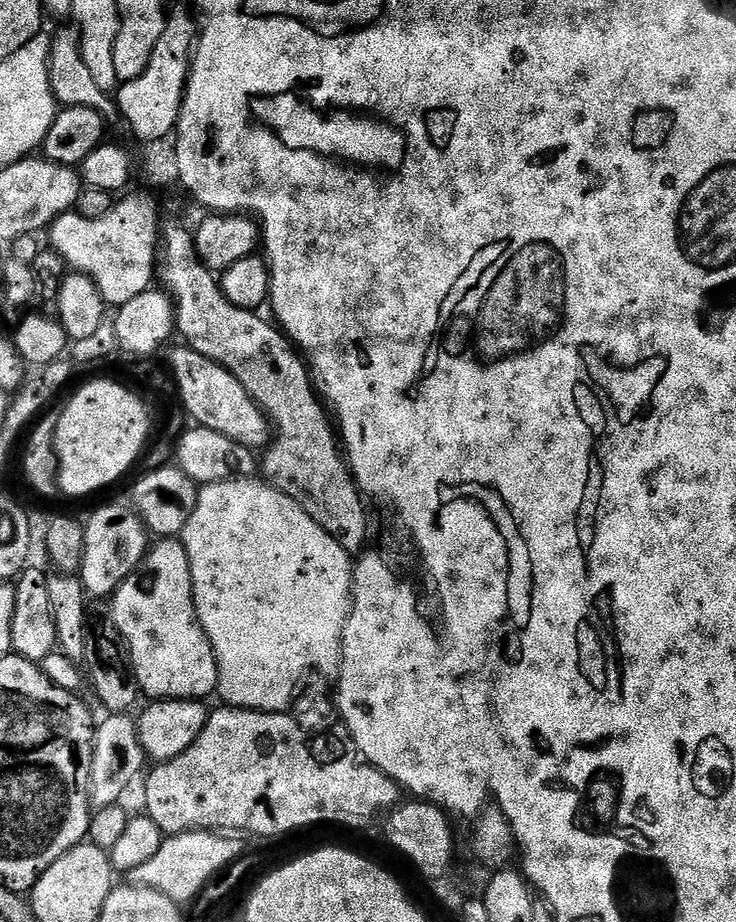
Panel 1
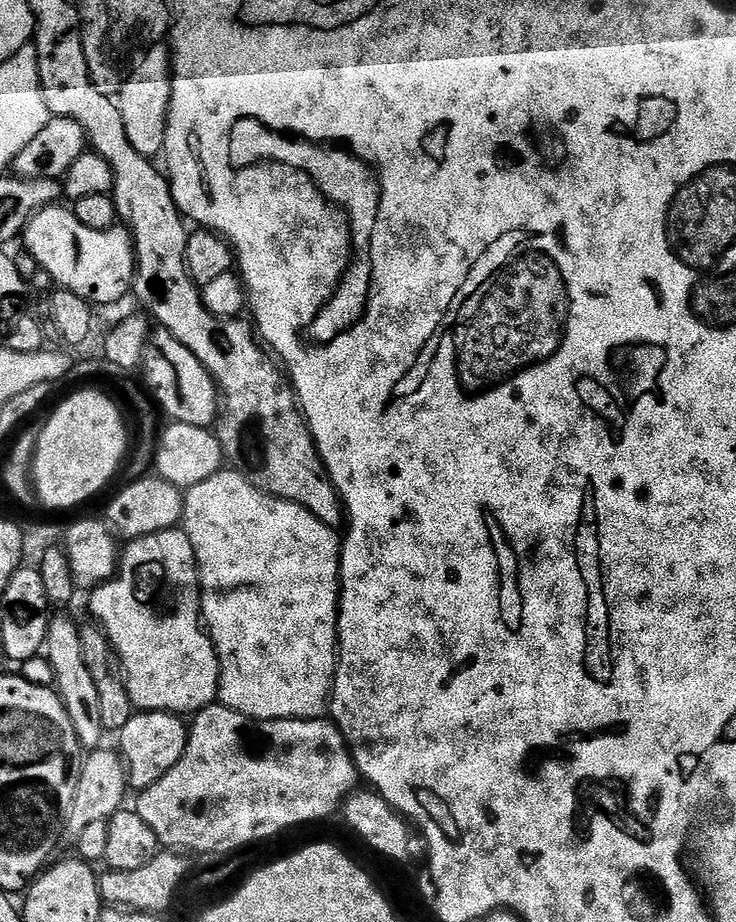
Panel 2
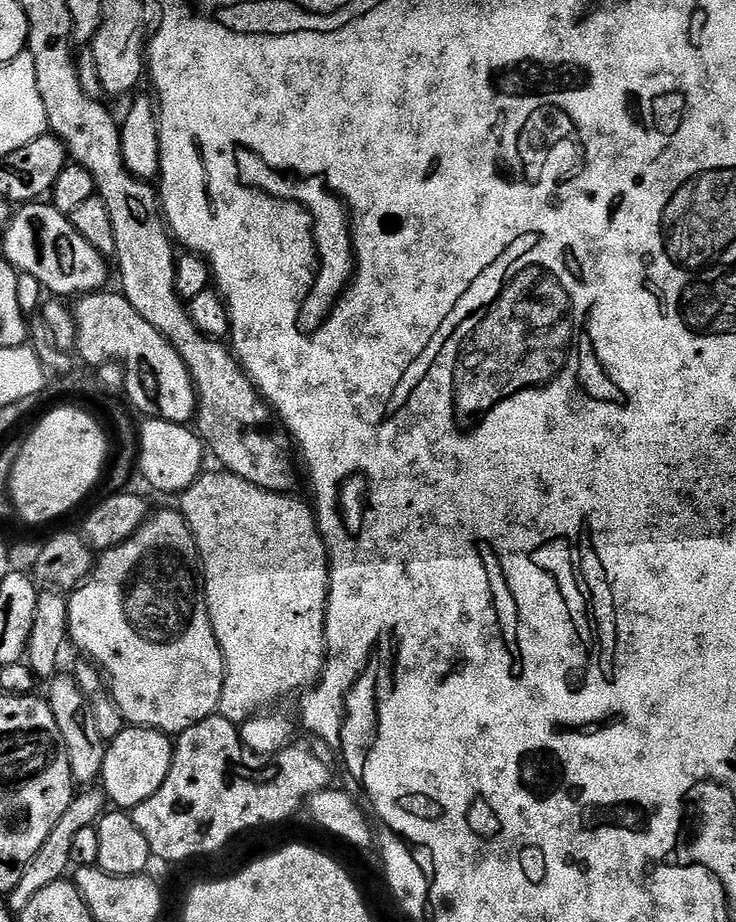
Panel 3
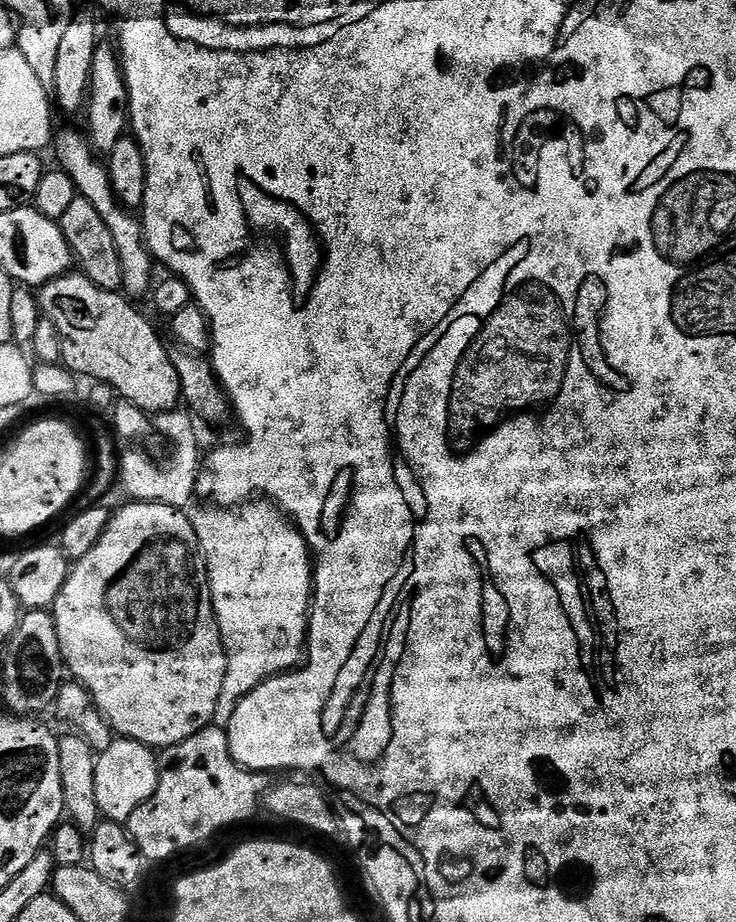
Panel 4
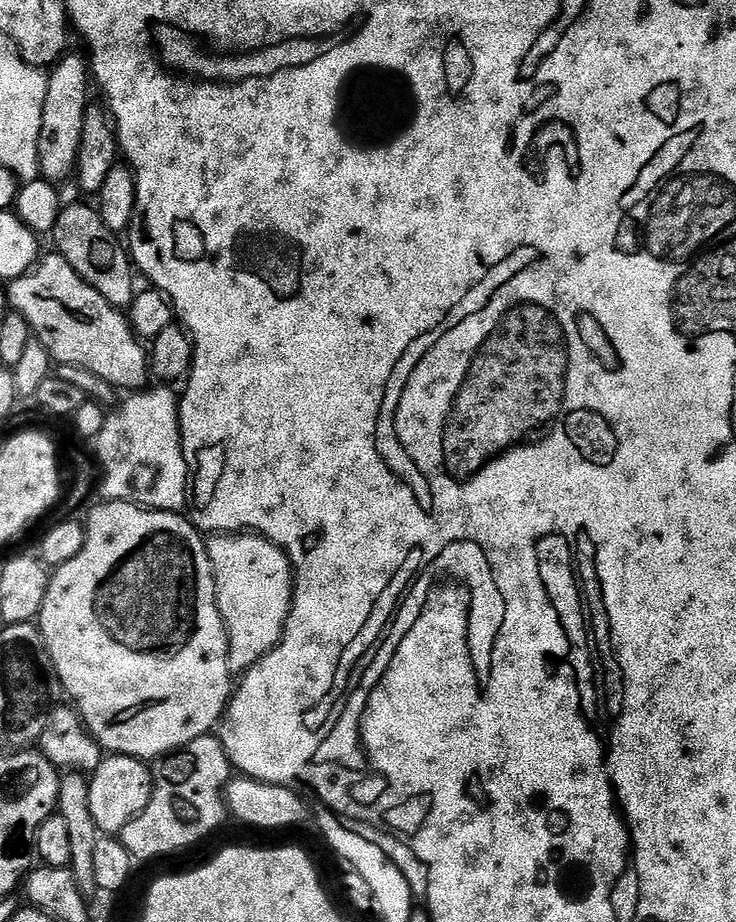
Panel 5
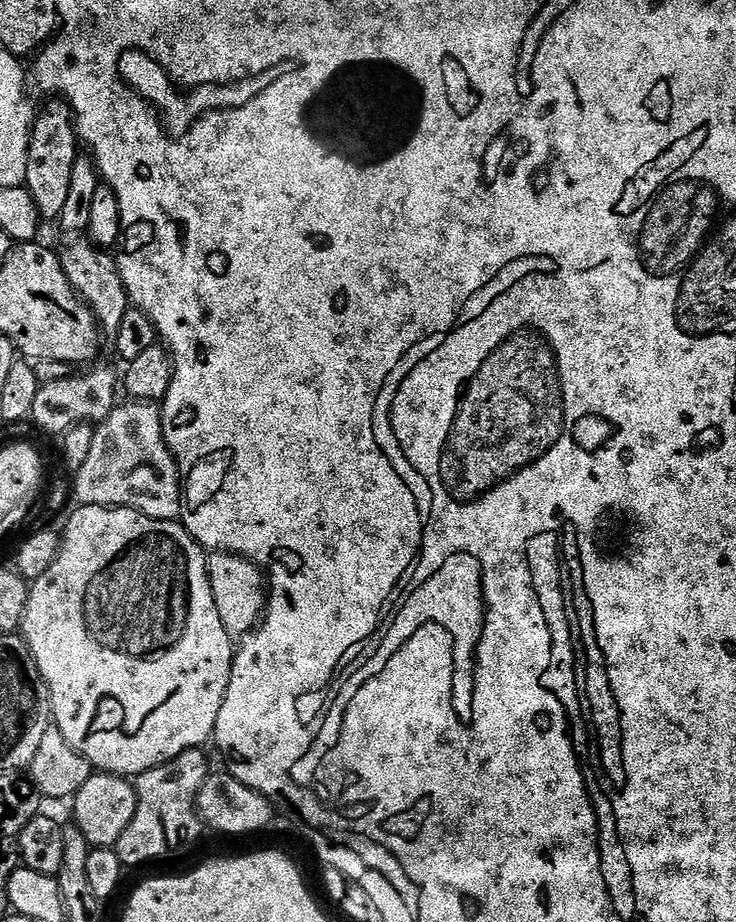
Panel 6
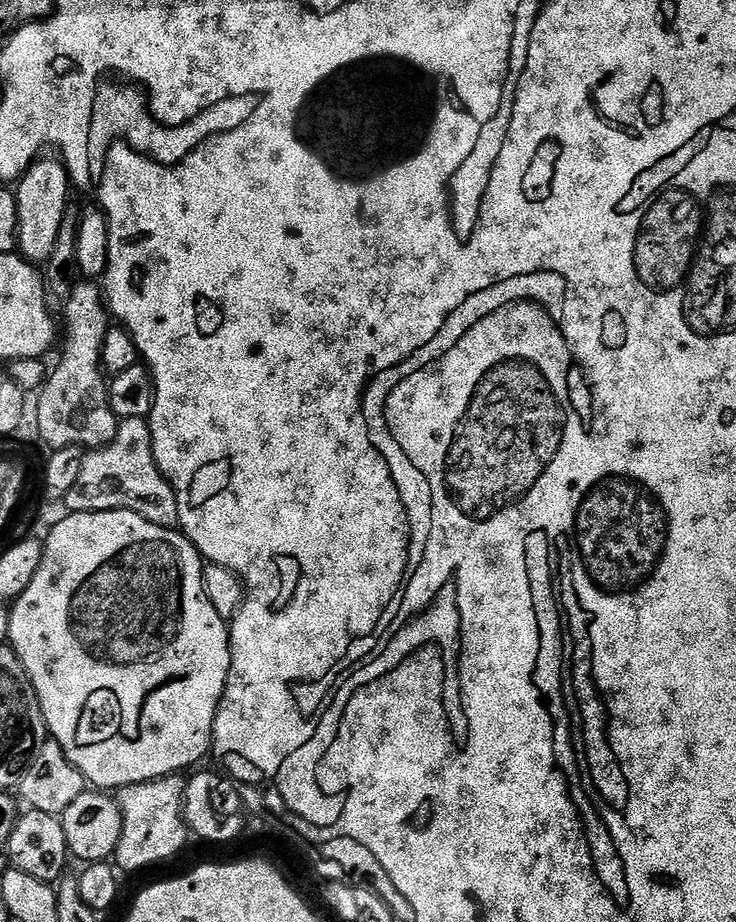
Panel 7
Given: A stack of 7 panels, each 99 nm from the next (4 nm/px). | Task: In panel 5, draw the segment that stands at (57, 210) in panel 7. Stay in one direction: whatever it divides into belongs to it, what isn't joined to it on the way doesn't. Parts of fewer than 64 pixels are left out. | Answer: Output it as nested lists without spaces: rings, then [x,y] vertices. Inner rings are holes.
[[[71,52],[61,56],[47,73],[46,106],[42,106],[42,130],[38,134],[40,175],[55,185],[67,176],[69,179],[76,171],[78,146],[82,142],[82,122],[86,122],[86,110],[90,103],[90,65],[81,53],[79,56]]]

